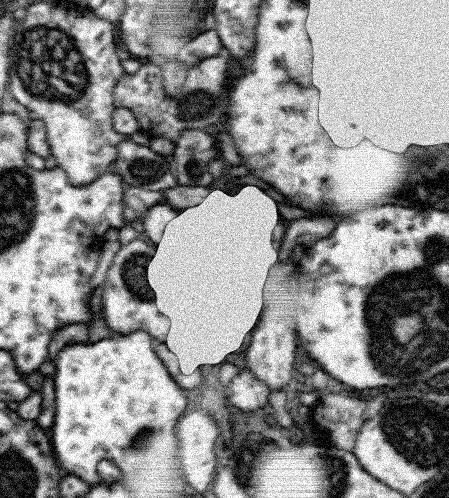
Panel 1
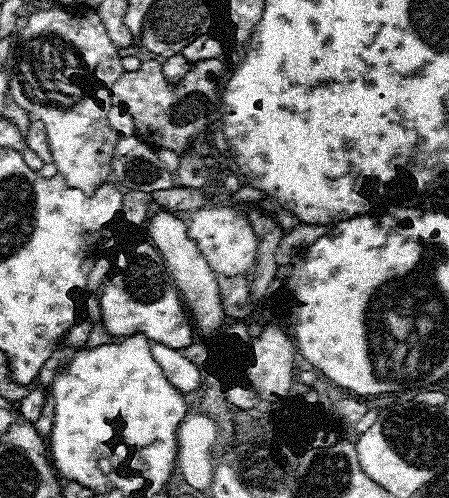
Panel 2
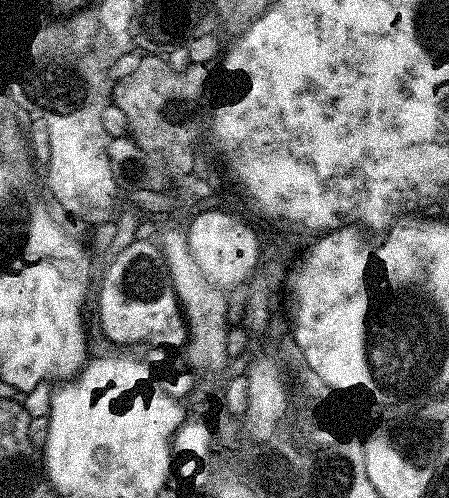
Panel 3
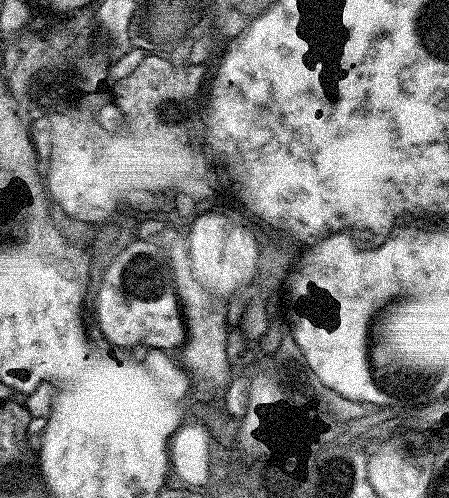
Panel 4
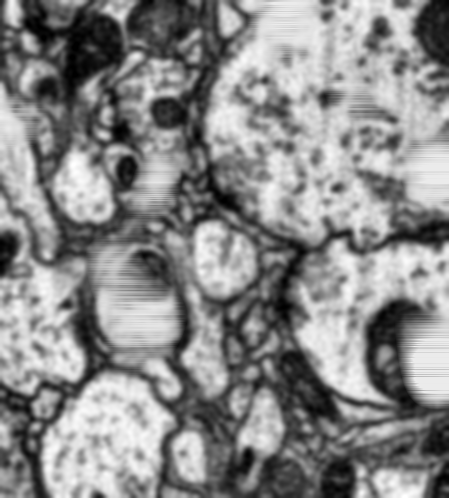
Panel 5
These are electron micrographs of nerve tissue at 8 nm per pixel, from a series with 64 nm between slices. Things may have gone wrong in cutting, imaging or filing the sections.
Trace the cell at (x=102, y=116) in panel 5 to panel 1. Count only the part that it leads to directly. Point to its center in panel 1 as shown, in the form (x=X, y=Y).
(x=125, y=122)

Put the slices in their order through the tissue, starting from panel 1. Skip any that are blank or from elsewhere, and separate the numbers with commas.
1, 2, 3, 4, 5

